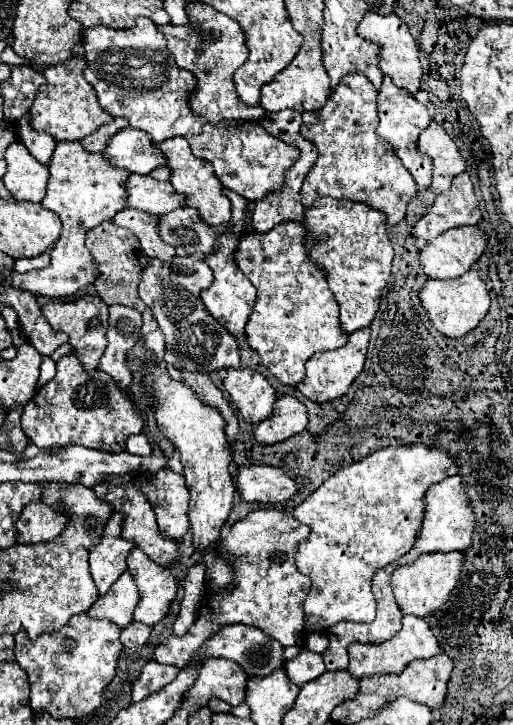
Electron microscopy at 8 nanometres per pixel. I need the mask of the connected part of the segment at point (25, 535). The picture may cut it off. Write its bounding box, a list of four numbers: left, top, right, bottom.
[18,502,66,544]

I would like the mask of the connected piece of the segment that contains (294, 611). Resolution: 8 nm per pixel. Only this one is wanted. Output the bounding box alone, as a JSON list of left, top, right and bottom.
[154,508,310,670]

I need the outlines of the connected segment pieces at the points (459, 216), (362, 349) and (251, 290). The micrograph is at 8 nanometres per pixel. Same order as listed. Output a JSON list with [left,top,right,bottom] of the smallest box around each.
[[416,172,482,234],[298,328,370,402],[200,190,256,340]]

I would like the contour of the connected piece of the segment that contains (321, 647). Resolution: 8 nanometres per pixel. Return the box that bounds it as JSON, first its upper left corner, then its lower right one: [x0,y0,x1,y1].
[306,634,328,654]

